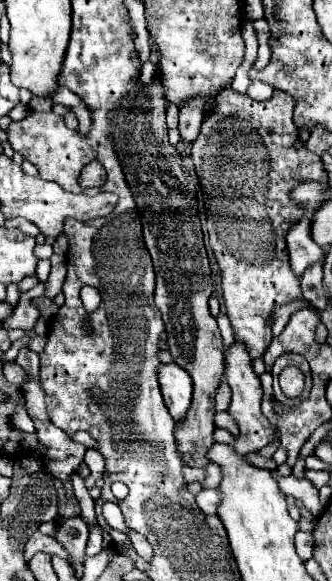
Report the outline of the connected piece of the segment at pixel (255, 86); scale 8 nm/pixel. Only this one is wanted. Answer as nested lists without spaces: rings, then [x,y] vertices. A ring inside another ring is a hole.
[[[256,80],[256,82],[250,84],[250,88],[248,88],[246,94],[248,94],[250,98],[254,98],[254,100],[268,100],[268,98],[272,96],[272,92],[274,92],[274,88],[272,88],[270,84]]]

